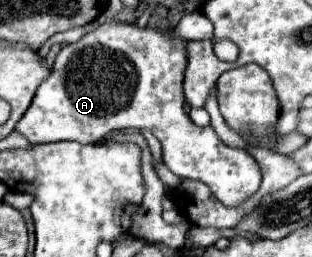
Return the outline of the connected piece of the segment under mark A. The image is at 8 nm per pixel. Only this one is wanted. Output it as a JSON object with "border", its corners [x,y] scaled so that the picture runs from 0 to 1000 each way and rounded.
{"border":[[[333,86],[321,93],[321,109],[282,125],[250,163],[205,179],[192,195],[154,311],[135,319],[128,342],[115,350],[115,381],[96,405],[90,436],[71,451],[71,467],[51,482],[51,506],[71,529],[83,529],[96,560],[192,553],[192,545],[301,560],[365,506],[397,506],[397,498],[481,506],[513,545],[526,638],[558,677],[667,716],[686,763],[724,802],[744,809],[769,802],[801,763],[814,763],[833,732],[827,638],[795,591],[724,568],[673,490],[641,498],[609,467],[609,451],[590,428],[590,366],[583,366],[596,249],[603,249],[596,156],[571,148],[558,117]]]}

